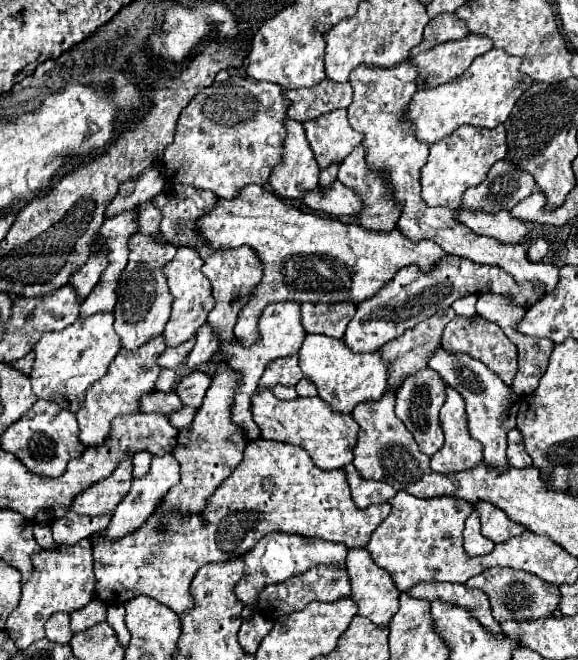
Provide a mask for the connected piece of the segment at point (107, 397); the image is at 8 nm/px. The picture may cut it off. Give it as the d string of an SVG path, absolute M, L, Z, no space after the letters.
M158 335L156 339L150 339L146 345L142 345L138 351L120 351L116 355L116 359L112 361L112 367L108 369L108 373L104 375L104 379L96 381L84 399L84 405L80 407L76 419L78 419L78 427L80 427L80 441L84 443L84 447L98 447L102 445L112 429L112 421L116 417L124 417L124 415L132 415L140 411L140 399L146 393L152 393L156 387L156 379L162 371L162 367L156 363L156 359L162 355L162 351L166 349L162 335Z

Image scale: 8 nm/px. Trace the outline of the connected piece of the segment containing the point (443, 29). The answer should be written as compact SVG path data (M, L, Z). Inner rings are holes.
M440 15L436 19L430 19L430 23L424 29L422 43L412 49L412 57L430 49L432 45L436 47L440 43L446 43L452 39L462 39L466 35L468 35L468 29L460 19L456 19L456 15Z

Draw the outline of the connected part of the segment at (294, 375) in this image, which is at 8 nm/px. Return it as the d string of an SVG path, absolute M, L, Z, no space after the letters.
M296 355L282 357L278 361L272 361L266 367L266 371L258 383L258 387L260 387L258 391L270 389L274 385L292 385L294 387L300 379L302 379L302 371L298 367L298 357Z

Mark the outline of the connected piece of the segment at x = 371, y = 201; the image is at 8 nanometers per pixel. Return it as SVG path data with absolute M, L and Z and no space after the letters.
M356 147L342 163L338 169L338 181L344 183L346 187L352 187L352 191L356 191L356 197L362 199L364 207L354 215L356 225L362 225L368 231L376 231L376 233L388 233L396 227L396 221L400 217L400 209L398 205L388 197L386 191L386 181L380 179L380 175L374 175L368 167L366 167L366 149L364 147Z

